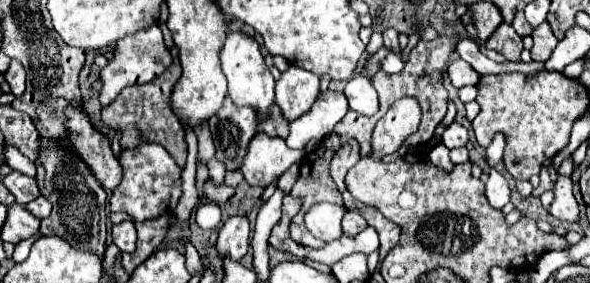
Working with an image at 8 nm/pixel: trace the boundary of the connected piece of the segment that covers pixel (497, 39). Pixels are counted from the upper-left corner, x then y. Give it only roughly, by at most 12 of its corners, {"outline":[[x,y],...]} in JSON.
{"outline":[[500,24],[486,48],[520,62],[522,38],[510,24]]}

